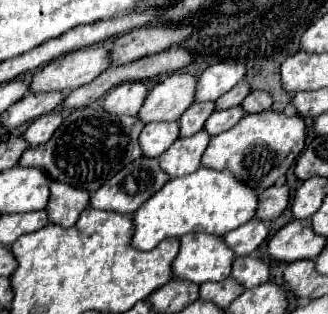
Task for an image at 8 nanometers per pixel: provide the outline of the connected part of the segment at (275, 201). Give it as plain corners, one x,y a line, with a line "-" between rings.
281,184
281,186
271,186
263,194
259,194
259,208
257,208
255,218
265,220
265,222
275,220
287,208
289,192
291,188
287,184

